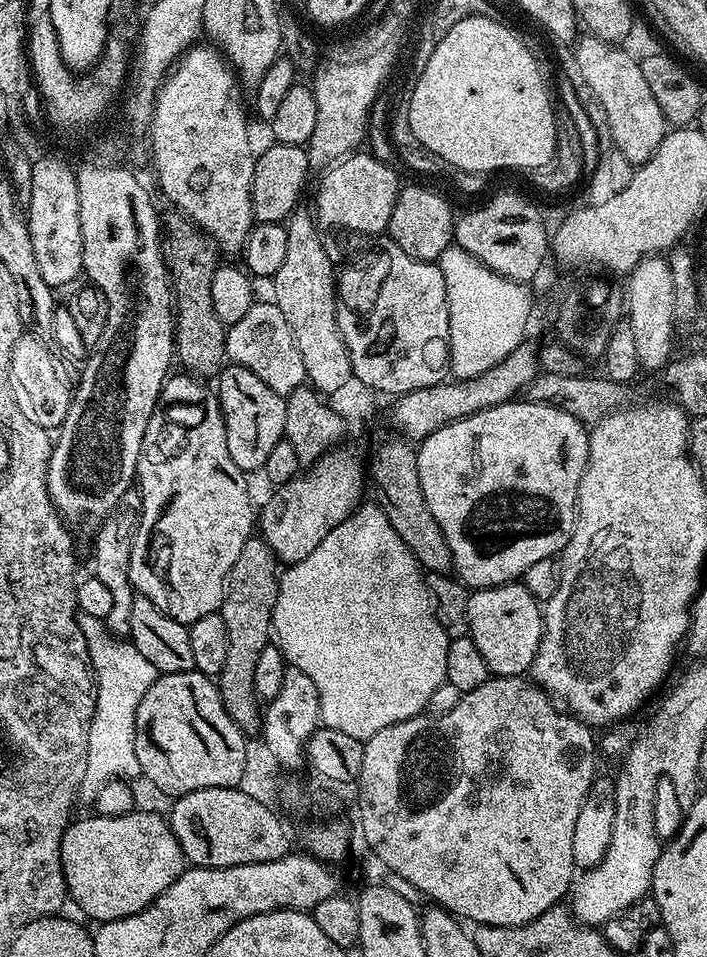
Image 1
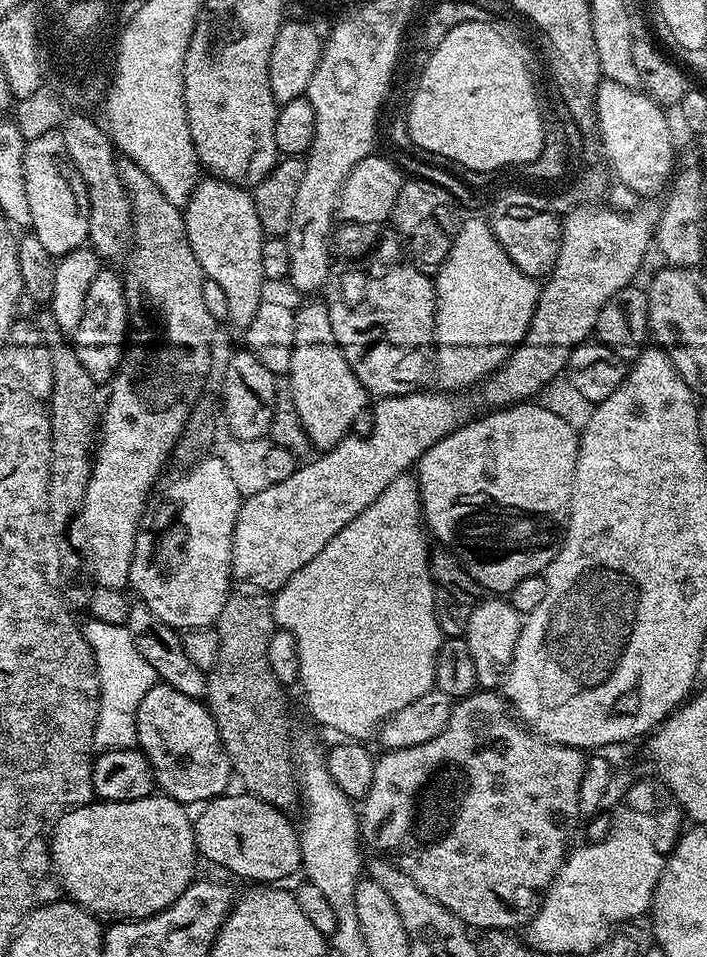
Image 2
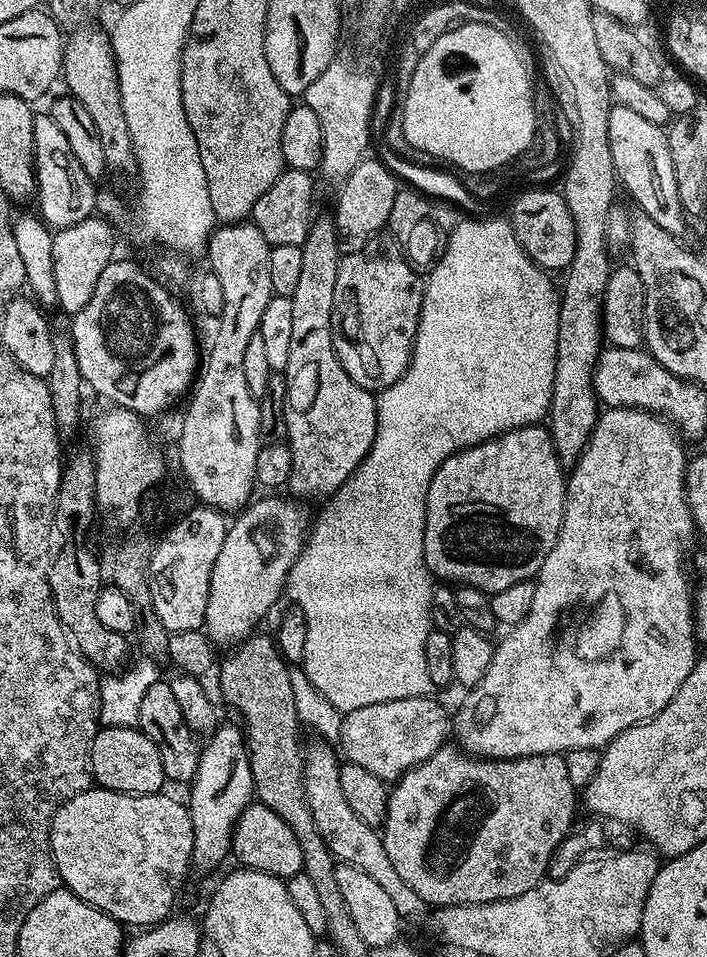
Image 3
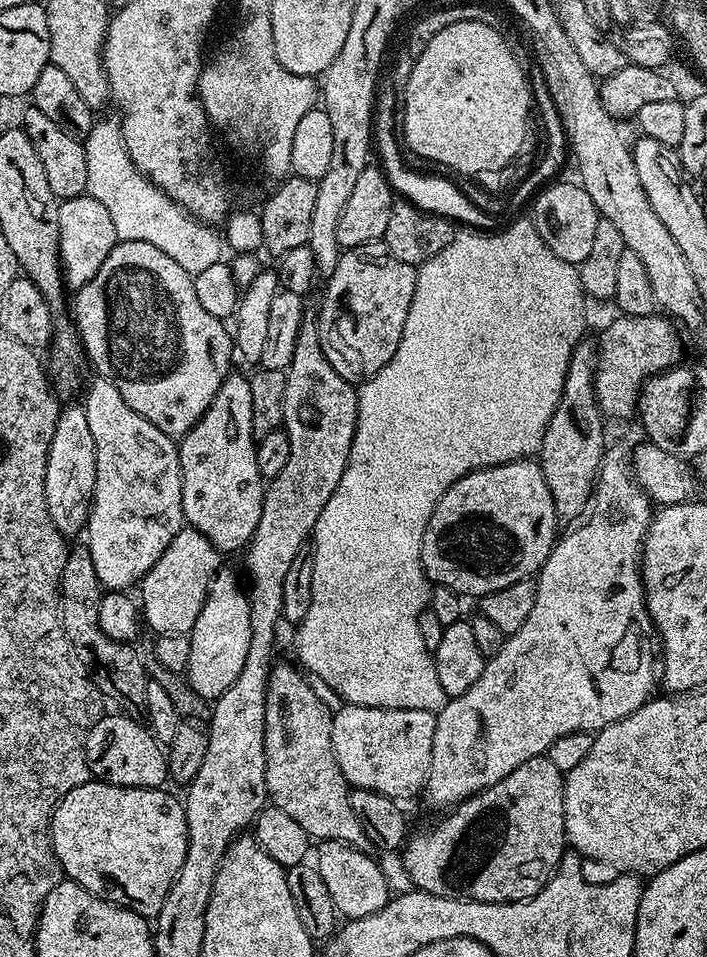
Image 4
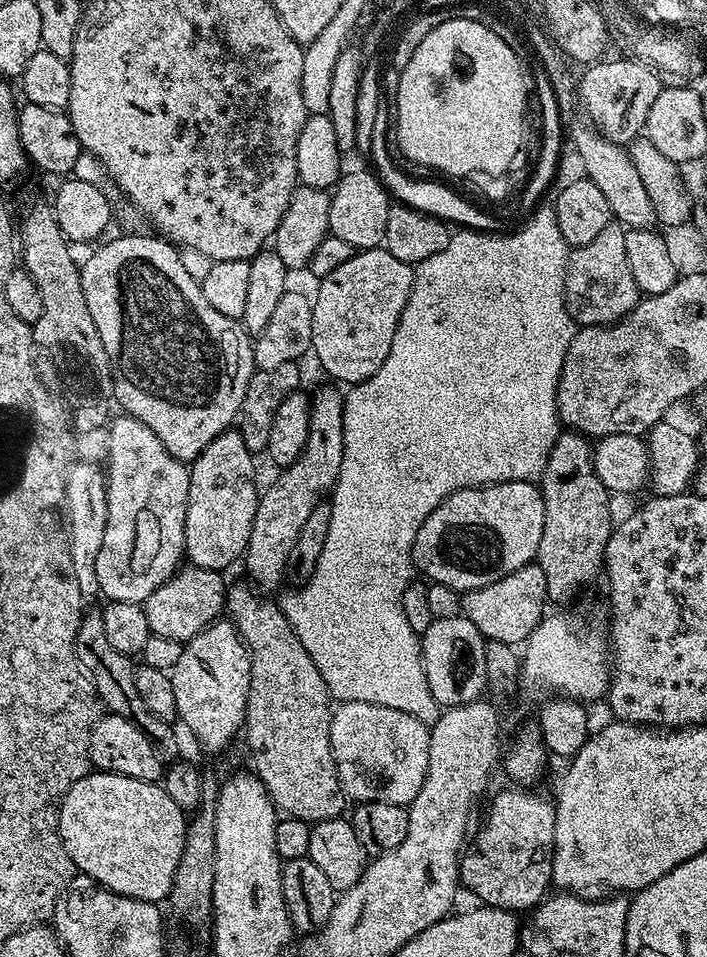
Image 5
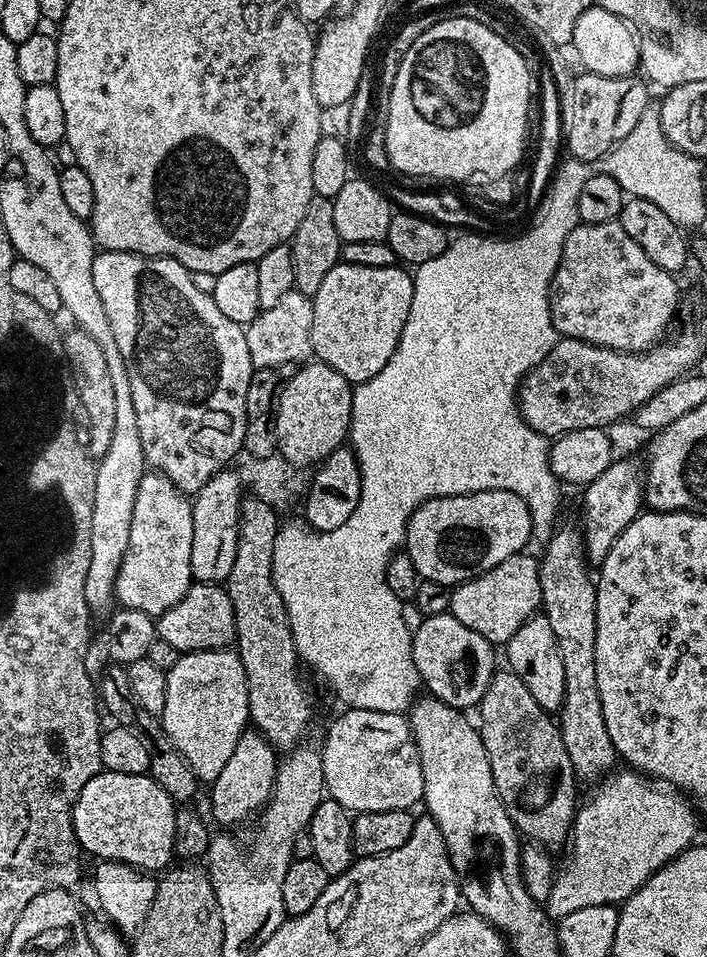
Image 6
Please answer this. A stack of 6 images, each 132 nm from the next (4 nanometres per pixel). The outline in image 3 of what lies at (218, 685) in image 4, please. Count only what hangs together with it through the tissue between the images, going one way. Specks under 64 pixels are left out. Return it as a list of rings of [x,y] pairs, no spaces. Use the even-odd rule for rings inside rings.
[[[264,494],[264,497],[253,499],[235,517],[236,521],[228,524],[226,538],[222,538],[222,551],[214,561],[214,570],[210,570],[210,590],[206,598],[206,618],[203,631],[207,632],[213,645],[228,644],[235,646],[257,631],[260,619],[276,604],[276,599],[282,596],[288,582],[288,572],[294,562],[300,557],[304,543],[308,540],[310,531],[310,516],[308,520],[307,503],[284,494]]]

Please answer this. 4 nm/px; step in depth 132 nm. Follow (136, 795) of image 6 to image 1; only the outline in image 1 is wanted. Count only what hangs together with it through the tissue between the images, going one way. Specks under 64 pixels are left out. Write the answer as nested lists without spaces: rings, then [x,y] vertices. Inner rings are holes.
[[[133,810],[121,816],[91,814],[85,820],[73,819],[64,829],[60,840],[60,861],[64,871],[64,887],[67,895],[95,922],[126,918],[138,914],[163,894],[186,867],[184,852],[178,838],[174,838],[172,825],[156,812]]]

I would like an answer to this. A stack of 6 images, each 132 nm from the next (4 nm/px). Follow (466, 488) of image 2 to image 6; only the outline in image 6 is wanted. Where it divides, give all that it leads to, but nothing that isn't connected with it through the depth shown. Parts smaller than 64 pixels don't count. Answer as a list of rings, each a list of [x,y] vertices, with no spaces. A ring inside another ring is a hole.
[[[506,490],[439,496],[414,510],[408,519],[406,551],[421,580],[455,586],[525,551],[532,540],[528,503]]]

